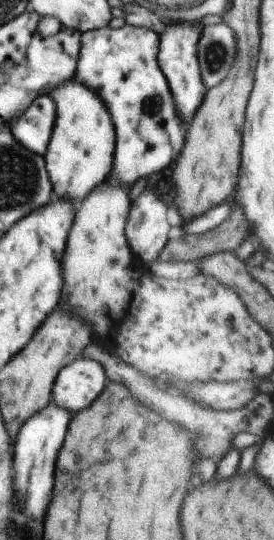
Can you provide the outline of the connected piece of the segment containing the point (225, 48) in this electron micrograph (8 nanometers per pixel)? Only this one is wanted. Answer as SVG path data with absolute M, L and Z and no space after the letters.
M225 23L202 27L198 41L198 64L203 85L211 89L229 73L235 57L234 31Z

